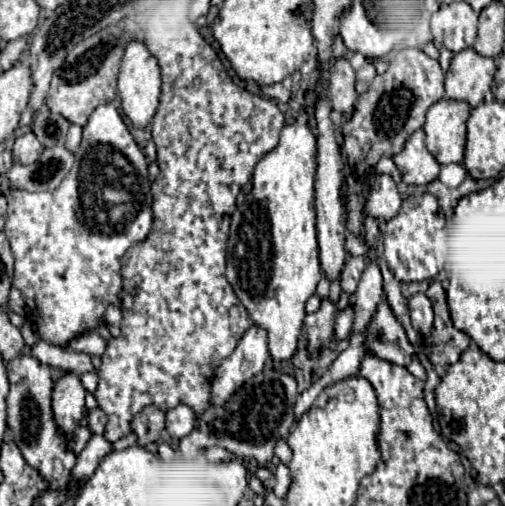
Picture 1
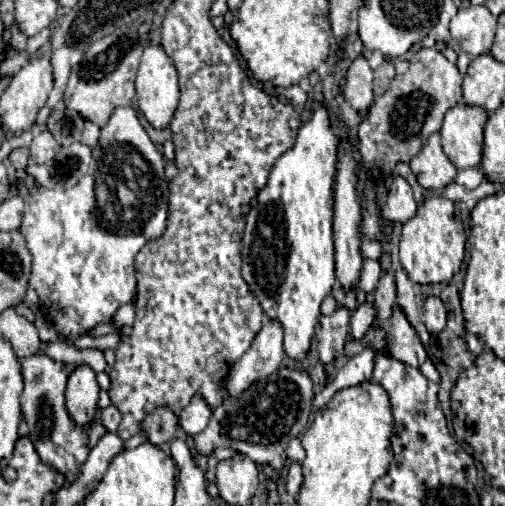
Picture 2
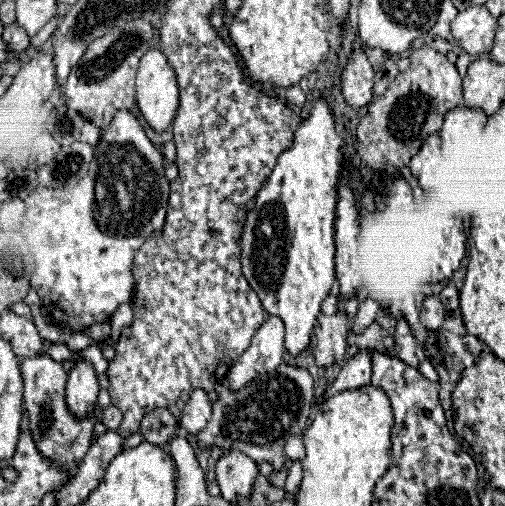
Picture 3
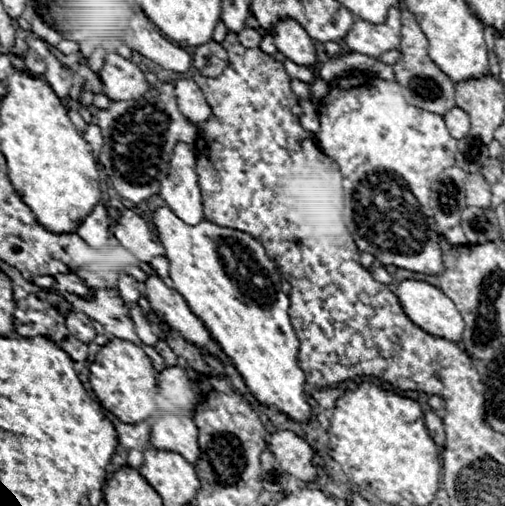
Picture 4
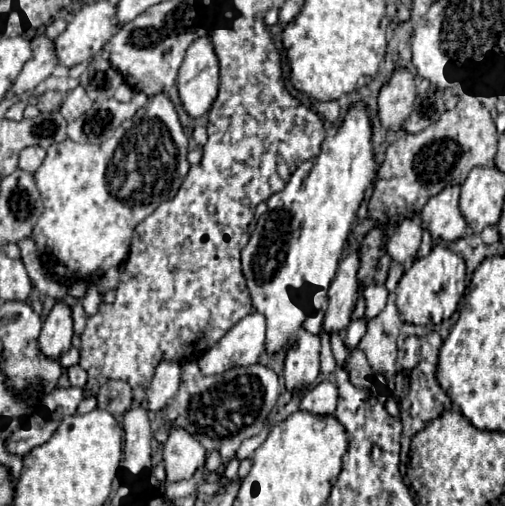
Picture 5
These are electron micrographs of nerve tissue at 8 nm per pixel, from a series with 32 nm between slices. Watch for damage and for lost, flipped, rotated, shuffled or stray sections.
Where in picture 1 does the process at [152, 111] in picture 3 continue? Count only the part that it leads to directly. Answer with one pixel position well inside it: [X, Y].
[139, 80]

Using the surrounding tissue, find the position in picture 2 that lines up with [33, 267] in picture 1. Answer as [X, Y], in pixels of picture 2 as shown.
[48, 265]

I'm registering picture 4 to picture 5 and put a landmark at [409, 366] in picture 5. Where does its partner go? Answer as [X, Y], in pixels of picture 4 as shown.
[71, 319]

